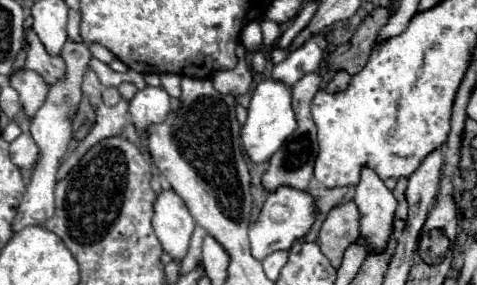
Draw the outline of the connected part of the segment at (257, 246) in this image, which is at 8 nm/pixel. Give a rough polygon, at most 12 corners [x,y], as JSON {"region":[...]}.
{"region":[[308,191],[270,193],[250,227],[252,257],[290,251],[318,215]]}

